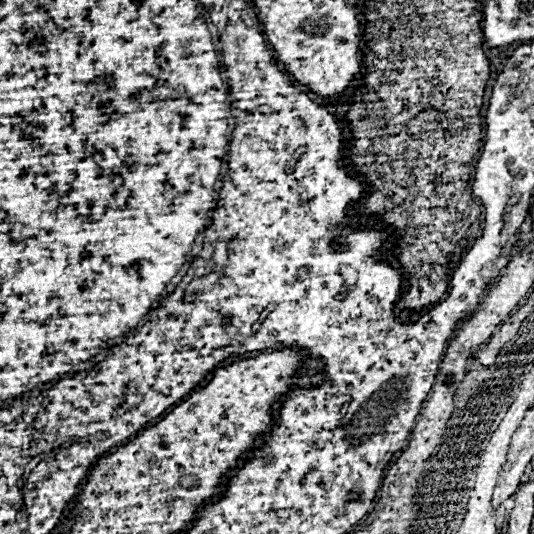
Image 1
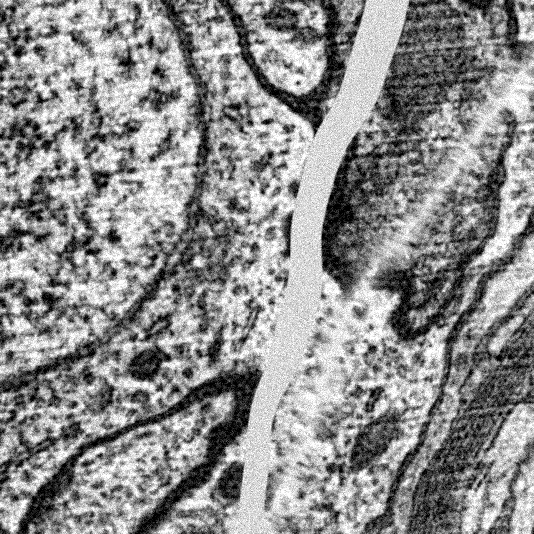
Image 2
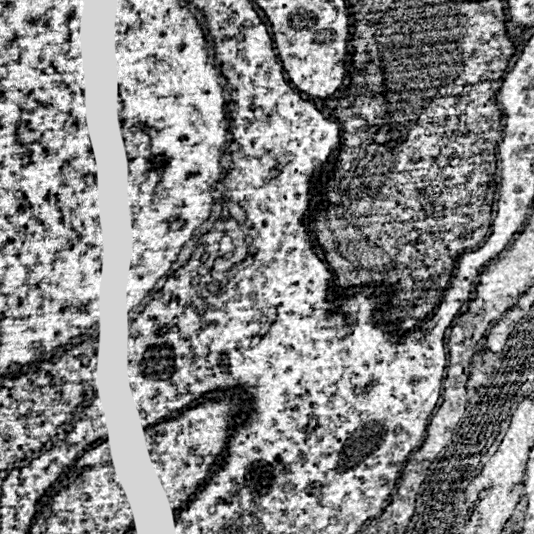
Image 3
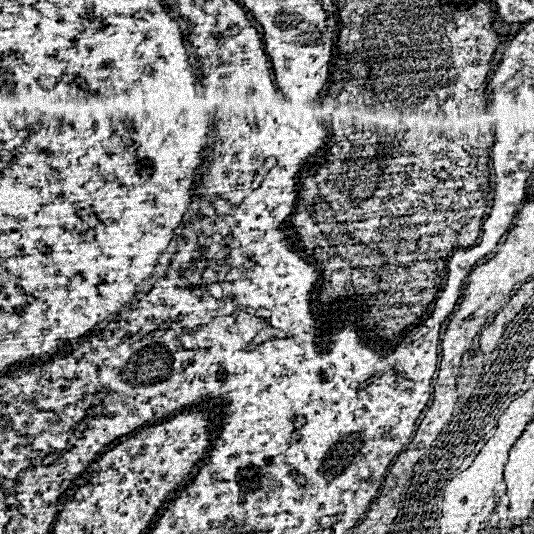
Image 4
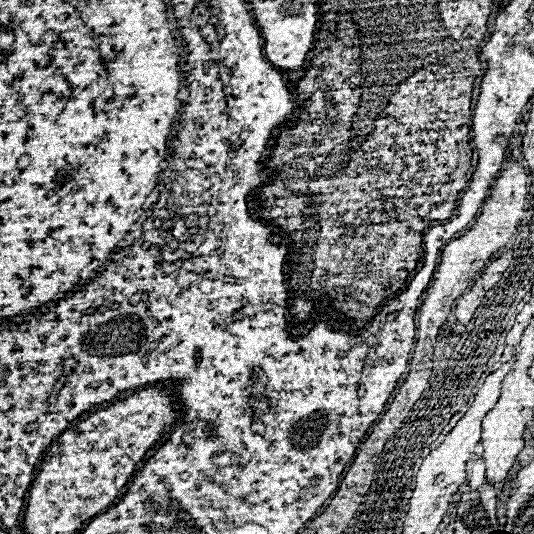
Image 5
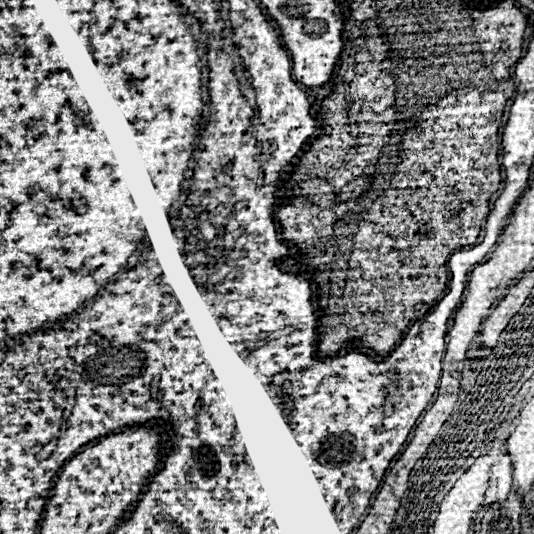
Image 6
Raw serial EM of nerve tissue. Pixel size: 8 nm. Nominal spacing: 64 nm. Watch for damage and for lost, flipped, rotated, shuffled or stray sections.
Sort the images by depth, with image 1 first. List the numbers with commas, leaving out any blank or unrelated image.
1, 2, 3, 4, 5, 6

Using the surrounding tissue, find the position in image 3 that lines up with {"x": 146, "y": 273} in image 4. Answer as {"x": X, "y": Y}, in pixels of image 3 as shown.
{"x": 154, "y": 271}

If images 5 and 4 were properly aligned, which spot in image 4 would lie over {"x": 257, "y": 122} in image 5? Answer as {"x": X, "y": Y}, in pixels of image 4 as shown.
{"x": 279, "y": 152}

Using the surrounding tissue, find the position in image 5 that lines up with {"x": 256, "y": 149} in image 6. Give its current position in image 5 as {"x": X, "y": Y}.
{"x": 226, "y": 129}

